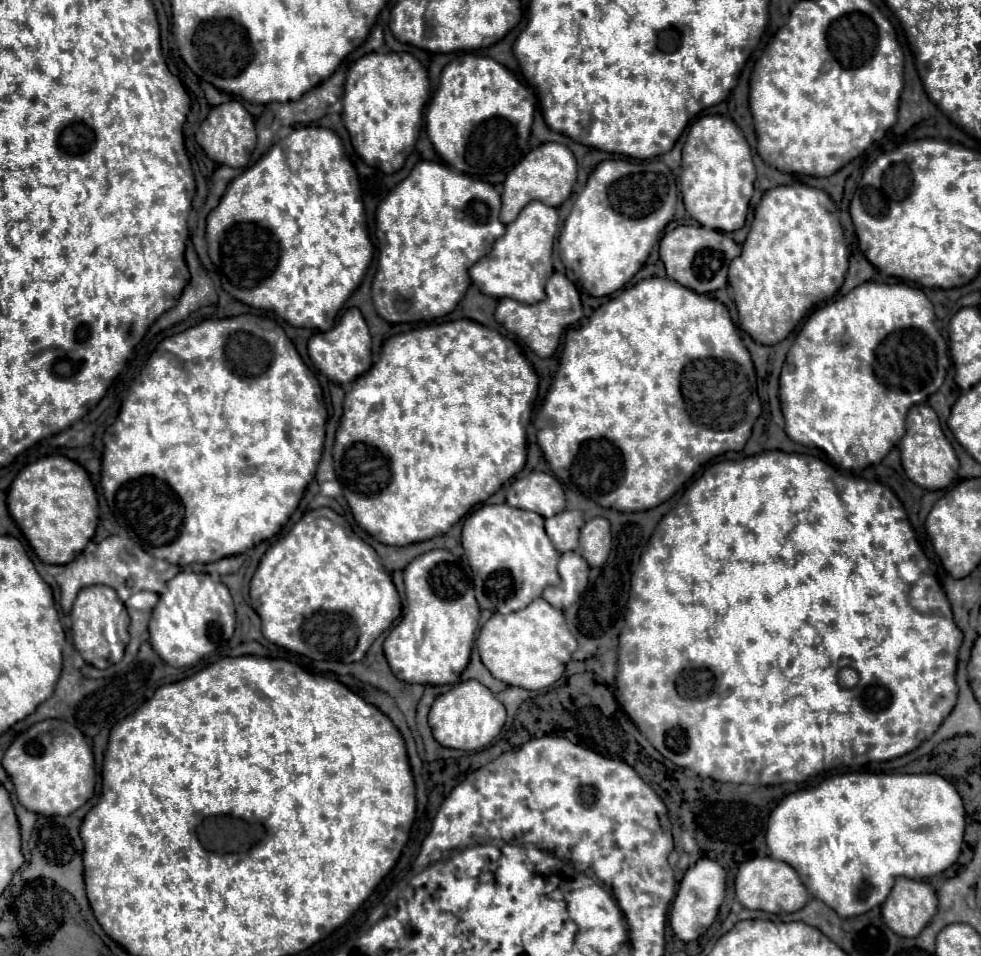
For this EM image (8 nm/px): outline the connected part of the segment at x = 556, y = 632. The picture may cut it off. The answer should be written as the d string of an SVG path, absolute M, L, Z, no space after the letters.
M535 599L521 611L509 615L495 613L479 631L477 649L483 665L499 681L523 689L545 689L563 675L565 663L571 659L577 643L565 623L563 611L545 599Z

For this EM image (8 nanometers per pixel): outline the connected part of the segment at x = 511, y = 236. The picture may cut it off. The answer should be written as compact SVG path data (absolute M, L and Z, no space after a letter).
M531 201L519 217L507 225L505 235L499 237L487 255L487 259L475 263L469 269L473 285L491 297L509 297L521 303L539 303L545 299L545 277L553 273L551 249L557 235L557 211L541 201Z

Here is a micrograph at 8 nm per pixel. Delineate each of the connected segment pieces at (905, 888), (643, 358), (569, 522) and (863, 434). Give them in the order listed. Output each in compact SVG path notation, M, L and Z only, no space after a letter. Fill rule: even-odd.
M897 879L891 895L881 905L881 917L903 937L917 937L937 911L937 895L925 881Z
M651 277L651 279L639 281L637 285L619 293L609 303L595 309L593 315L584 321L581 327L567 333L559 369L555 373L553 385L549 387L545 403L535 419L535 425L537 425L537 443L549 463L549 469L561 483L565 483L573 491L575 491L575 485L585 489L589 499L593 499L601 507L611 507L617 511L647 511L647 509L661 505L671 495L675 495L707 461L711 461L727 451L741 451L751 435L751 427L753 427L755 419L759 417L759 411L761 411L761 403L759 403L759 397L755 391L755 367L753 367L749 351L745 349L745 345L729 317L727 307L721 301L711 299L707 295L699 295L691 289L685 289L683 285L679 285L675 281ZM733 395L735 395L735 399L733 399L735 413L725 413L725 403L731 401ZM705 403L709 405L707 411L703 409Z
M561 511L559 515L545 519L545 531L559 553L567 553L577 549L579 531L583 527L581 511Z
M867 281L845 297L813 311L799 331L781 369L779 399L785 417L785 433L793 441L819 448L838 466L858 471L879 463L905 435L909 407L927 401L941 385L949 369L947 343L933 325L933 303L921 289L905 283Z

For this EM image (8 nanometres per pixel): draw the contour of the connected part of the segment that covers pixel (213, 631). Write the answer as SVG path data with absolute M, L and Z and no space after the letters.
M191 571L177 573L167 583L167 591L159 597L159 603L155 605L153 615L149 619L149 635L151 635L149 643L153 651L171 667L187 667L197 663L201 657L215 651L223 641L229 641L233 637L233 631L235 631L235 605L231 593L221 581L213 579L207 573L191 573Z

